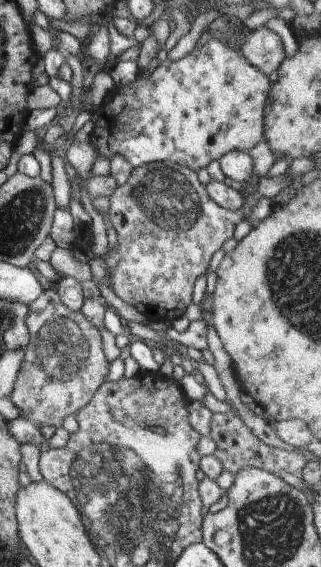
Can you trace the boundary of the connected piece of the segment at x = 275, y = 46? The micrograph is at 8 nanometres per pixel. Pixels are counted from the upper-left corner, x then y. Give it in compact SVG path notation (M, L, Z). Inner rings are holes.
M264 26L245 35L240 52L240 55L244 56L250 64L267 76L272 71L276 71L284 59L280 38L275 32Z

